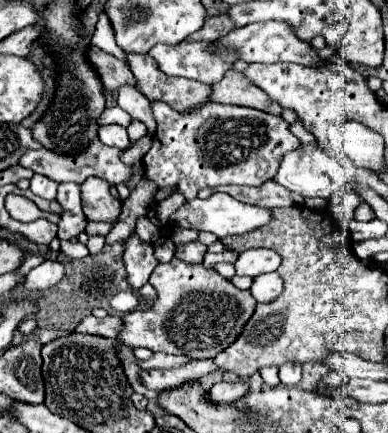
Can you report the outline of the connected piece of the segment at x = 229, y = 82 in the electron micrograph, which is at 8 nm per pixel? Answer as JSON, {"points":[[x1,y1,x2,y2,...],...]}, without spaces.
{"points":[[228,70,228,74,224,74,220,82,212,84,210,102,248,106,276,116,282,114,282,108,274,100,270,100,264,90,258,90,258,86,250,86,250,82,246,82,246,78,242,78,242,74,236,70]]}

